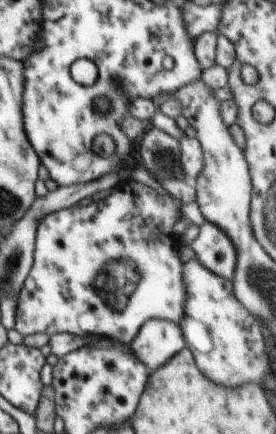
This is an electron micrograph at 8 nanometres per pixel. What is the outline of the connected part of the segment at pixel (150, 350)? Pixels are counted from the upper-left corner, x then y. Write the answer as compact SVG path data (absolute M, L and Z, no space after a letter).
M167 320L146 321L129 347L149 371L158 370L186 346L182 329Z

